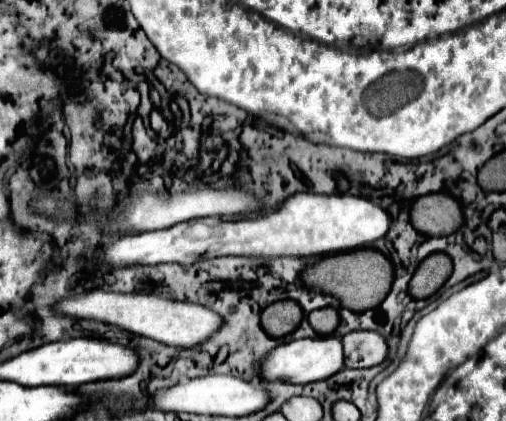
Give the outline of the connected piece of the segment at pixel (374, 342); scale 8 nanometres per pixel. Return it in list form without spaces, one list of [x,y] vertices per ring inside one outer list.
[[[351,331],[343,335],[345,367],[373,367],[387,359],[389,345],[377,331]]]

